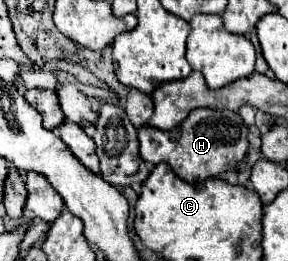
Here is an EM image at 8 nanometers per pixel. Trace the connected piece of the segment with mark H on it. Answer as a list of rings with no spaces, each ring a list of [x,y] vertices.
[[[193,109],[189,117],[173,131],[143,125],[139,131],[141,157],[149,163],[169,163],[171,169],[187,183],[199,183],[209,177],[221,177],[227,169],[235,169],[247,153],[247,133],[241,117],[233,111]]]

